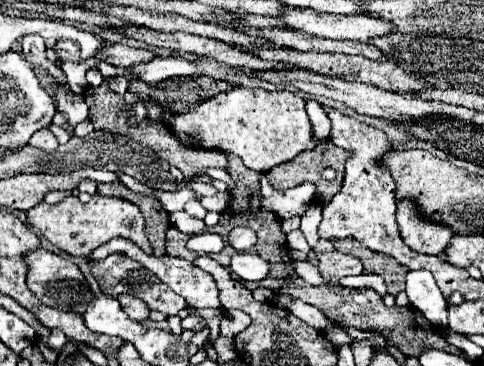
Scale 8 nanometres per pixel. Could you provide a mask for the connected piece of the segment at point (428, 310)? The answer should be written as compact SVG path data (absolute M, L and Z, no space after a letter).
M426 270L408 272L406 274L406 294L410 298L410 304L414 308L418 308L426 318L430 318L428 322L448 328L446 326L446 316L448 316L446 308L448 306L430 272L426 272Z

